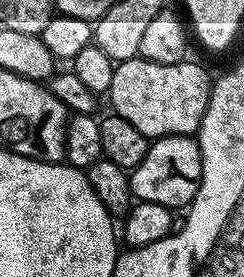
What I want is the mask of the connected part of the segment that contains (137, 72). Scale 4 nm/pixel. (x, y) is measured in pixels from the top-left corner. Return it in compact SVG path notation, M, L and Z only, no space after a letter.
M140 57L116 64L107 100L119 117L131 121L150 141L165 135L196 136L209 104L211 78L197 63L152 63Z

